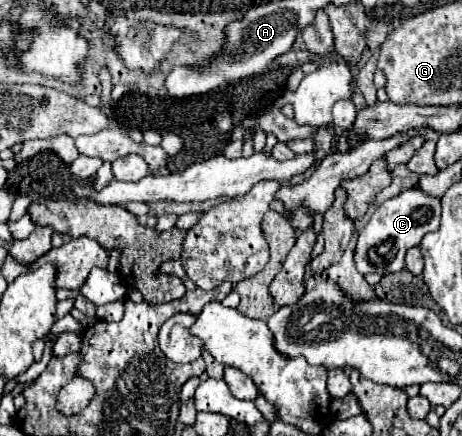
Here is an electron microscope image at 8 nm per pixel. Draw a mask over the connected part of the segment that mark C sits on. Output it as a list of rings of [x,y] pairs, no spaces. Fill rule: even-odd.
[[[417,186],[401,192],[395,198],[385,200],[375,210],[369,224],[359,232],[357,250],[355,250],[357,270],[361,274],[377,272],[381,276],[403,270],[405,268],[405,252],[413,246],[419,246],[427,232],[435,232],[439,228],[439,218],[441,218],[441,200],[425,194]]]

